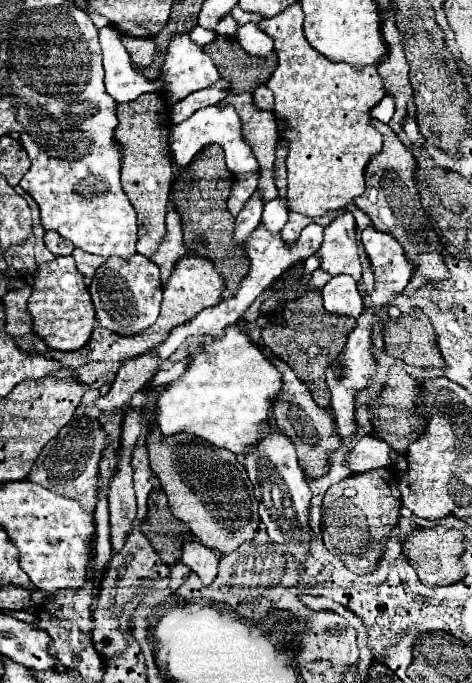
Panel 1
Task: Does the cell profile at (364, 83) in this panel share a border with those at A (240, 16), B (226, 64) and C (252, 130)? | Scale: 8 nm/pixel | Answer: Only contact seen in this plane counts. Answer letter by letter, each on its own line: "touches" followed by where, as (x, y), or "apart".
A: touches (251, 22)
B: touches (259, 56)
C: touches (274, 119)

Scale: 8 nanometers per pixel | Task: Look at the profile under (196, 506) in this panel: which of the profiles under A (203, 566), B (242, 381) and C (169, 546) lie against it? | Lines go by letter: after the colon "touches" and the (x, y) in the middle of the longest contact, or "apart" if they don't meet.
A: touches (207, 546)
B: touches (204, 441)
C: touches (174, 515)

